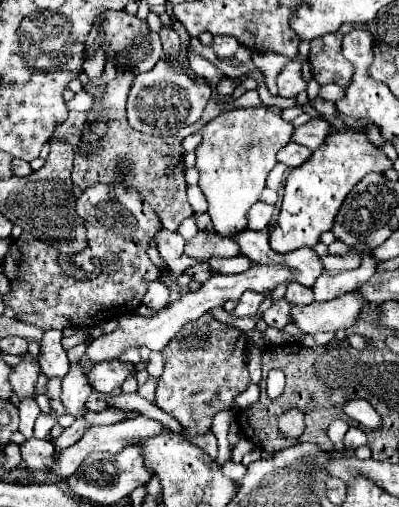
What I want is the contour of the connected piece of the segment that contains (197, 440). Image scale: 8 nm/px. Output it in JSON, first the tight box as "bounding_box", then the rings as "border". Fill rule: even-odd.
{"bounding_box":[189,433,217,459],"border":[[[207,433],[207,435],[201,435],[201,437],[193,437],[189,441],[195,443],[195,445],[199,445],[211,459],[217,457],[217,437],[213,433]]]}

